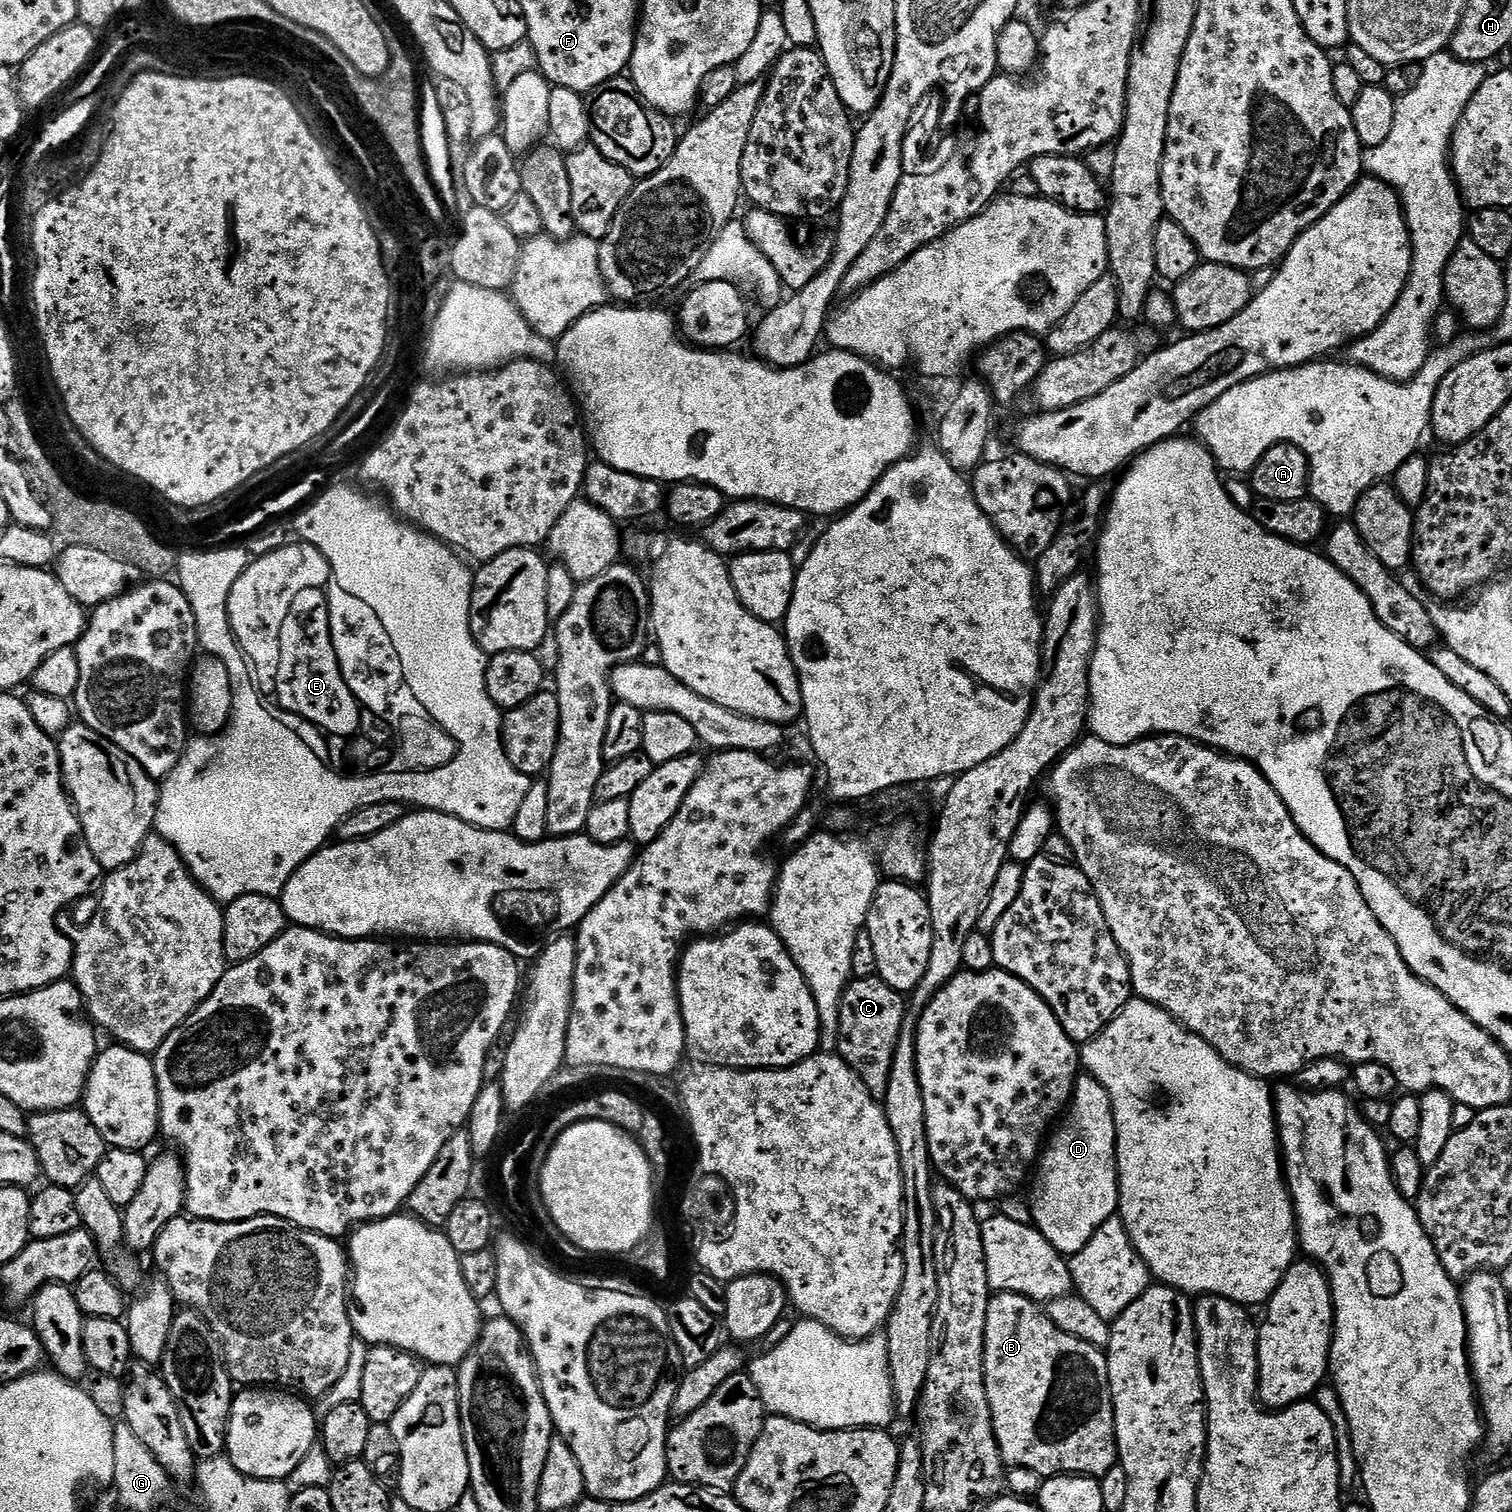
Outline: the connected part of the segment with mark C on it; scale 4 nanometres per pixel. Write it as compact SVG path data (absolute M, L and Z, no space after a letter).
M877 975L853 979L844 990L835 1051L848 1063L850 1070L862 1078L866 1090L877 1098L883 1098L886 1086L890 1086L890 1066L894 1066L894 1050L902 1034L905 1015L905 997Z

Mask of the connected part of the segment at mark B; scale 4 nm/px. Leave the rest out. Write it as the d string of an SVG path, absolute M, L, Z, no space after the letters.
M1009 1292L995 1293L989 1299L986 1310L986 1330L984 1331L984 1381L986 1382L986 1398L990 1402L990 1414L994 1422L994 1434L1004 1463L1009 1469L1025 1468L1026 1471L1040 1476L1039 1478L1050 1476L1099 1478L1107 1474L1111 1468L1117 1467L1116 1423L1114 1422L1114 1406L1112 1405L1112 1391L1108 1377L1108 1357L1093 1344L1087 1344L1058 1330L1058 1326L1054 1326L1054 1322L1048 1317L1047 1311L1035 1300L1026 1298L1022 1294L1010 1294Z

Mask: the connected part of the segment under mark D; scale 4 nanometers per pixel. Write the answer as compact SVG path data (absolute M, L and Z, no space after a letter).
M1077 1075L1066 1115L1043 1145L1031 1184L1032 1223L1065 1258L1082 1250L1099 1227L1117 1215L1120 1183L1116 1169L1114 1106L1110 1094L1106 1094L1106 1086L1093 1076Z

